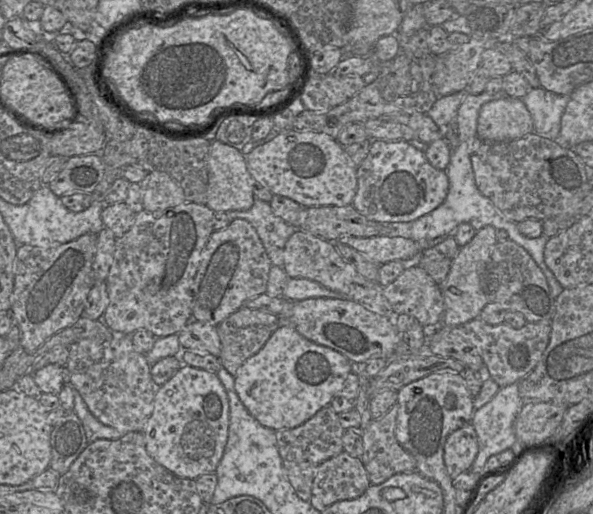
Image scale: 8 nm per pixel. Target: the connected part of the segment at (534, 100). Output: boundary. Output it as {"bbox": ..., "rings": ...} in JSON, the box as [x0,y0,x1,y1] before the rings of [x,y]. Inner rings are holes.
{"bbox":[522,87,569,140],"rings":[[[541,87],[529,89],[522,98],[533,120],[533,132],[543,138],[558,140],[561,117],[569,96],[563,96]]]}

